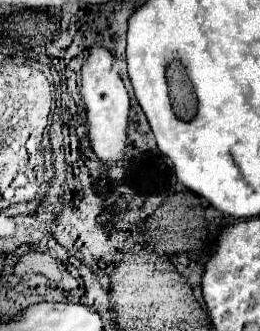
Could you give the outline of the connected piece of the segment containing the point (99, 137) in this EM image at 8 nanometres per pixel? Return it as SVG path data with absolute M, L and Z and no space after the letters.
M91 48L89 58L83 64L81 72L81 94L87 106L87 124L89 124L89 142L95 154L105 164L117 164L127 150L127 122L129 122L129 96L127 90L113 68L113 56L101 48Z

